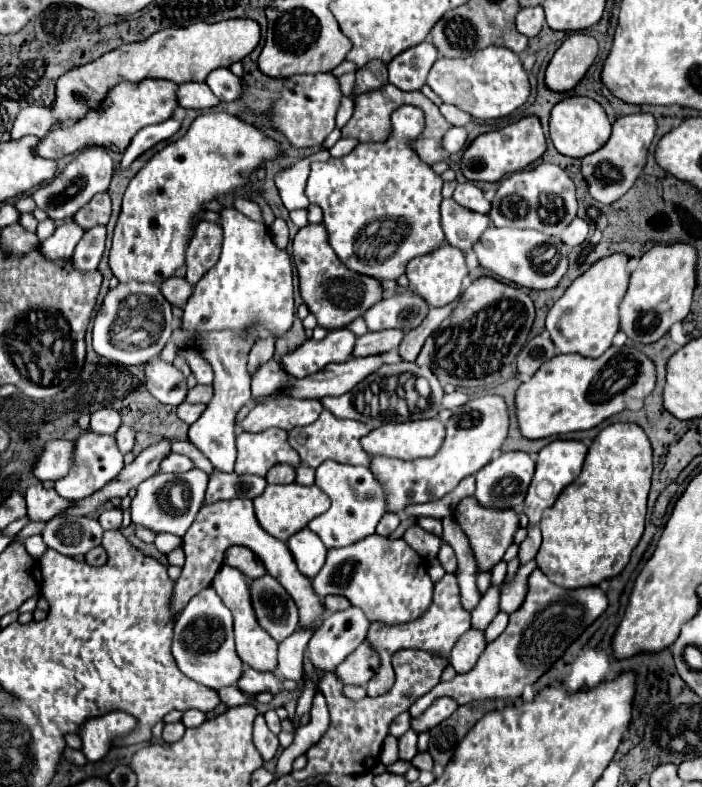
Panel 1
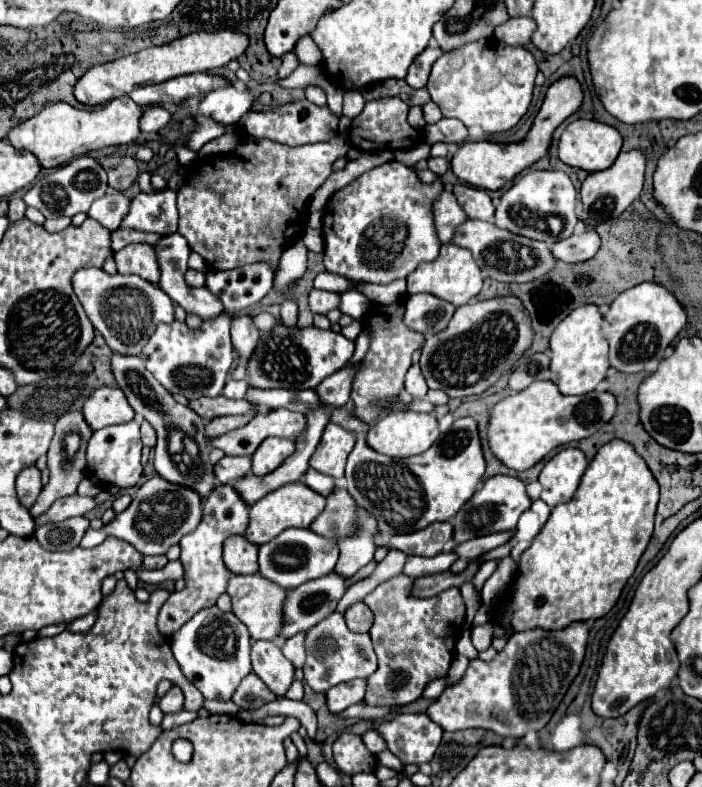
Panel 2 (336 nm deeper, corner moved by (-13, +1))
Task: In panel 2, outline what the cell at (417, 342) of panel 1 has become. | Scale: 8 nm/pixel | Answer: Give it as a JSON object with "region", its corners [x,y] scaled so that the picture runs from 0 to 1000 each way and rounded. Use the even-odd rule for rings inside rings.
{"region":[[[588,464],[588,466],[580,471],[577,497],[580,497],[580,502],[588,504],[588,507],[605,507],[605,502],[608,502],[611,494],[608,494],[608,487],[605,487],[605,482],[603,482],[603,476],[600,476],[597,464]]]}

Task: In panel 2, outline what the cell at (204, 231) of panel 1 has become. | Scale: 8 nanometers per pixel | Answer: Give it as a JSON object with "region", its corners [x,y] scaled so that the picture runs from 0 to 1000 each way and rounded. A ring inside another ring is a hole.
{"region":[[[335,166],[340,174],[340,184],[315,197],[303,197],[295,202],[281,199],[275,210],[269,210],[269,227],[252,243],[252,266],[255,266],[255,296],[266,304],[269,314],[283,321],[301,344],[326,344],[355,334],[380,334],[389,344],[397,342],[397,324],[403,314],[423,304],[437,286],[440,273],[440,253],[443,248],[463,233],[463,227],[474,220],[474,207],[483,199],[494,197],[500,187],[497,177],[489,172],[477,172],[472,179],[412,187],[383,177],[363,177],[346,166]]]}

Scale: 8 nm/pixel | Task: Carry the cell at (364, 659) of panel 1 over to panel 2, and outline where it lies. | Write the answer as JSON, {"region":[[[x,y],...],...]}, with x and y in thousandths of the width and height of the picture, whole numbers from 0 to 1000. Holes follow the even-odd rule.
{"region":[[[503,863],[494,868],[483,868],[480,873],[472,873],[463,886],[466,886],[466,901],[472,906],[486,906],[497,896],[514,893],[520,886],[520,873],[523,868],[517,863]]]}

